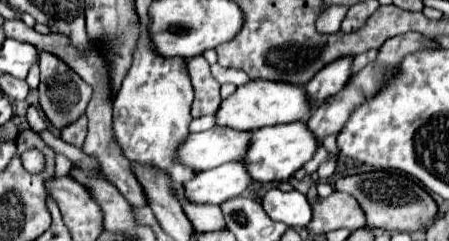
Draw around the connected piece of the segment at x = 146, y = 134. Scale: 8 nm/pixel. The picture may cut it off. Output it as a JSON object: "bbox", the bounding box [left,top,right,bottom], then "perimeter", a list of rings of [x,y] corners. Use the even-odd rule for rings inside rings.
{"bbox":[113,32,196,184],"perimeter":[[[144,32],[138,40],[140,48],[136,48],[136,60],[128,70],[128,76],[122,82],[122,88],[113,102],[113,130],[118,144],[124,150],[128,160],[156,164],[156,168],[168,168],[168,174],[176,184],[188,180],[196,172],[188,172],[188,168],[180,168],[176,164],[176,144],[188,136],[188,124],[192,122],[190,106],[194,100],[194,90],[184,68],[184,58],[168,58],[156,56],[148,44],[144,44]]]}

